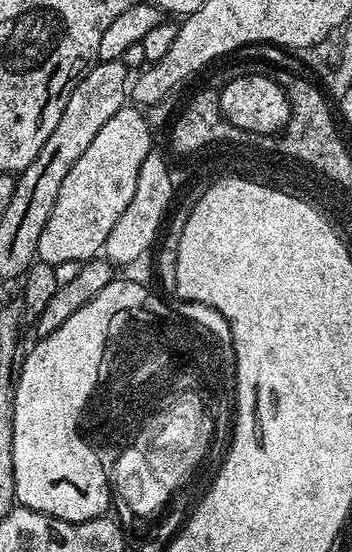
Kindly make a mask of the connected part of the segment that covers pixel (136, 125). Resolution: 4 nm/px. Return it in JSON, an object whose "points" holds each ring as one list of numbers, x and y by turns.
{"points":[[127,103,122,106,100,131,96,131,96,139,88,143,84,155,72,163,68,175,64,175,64,183,60,183,60,195,56,195,56,203,52,207,52,215,48,215,48,223,44,223,44,231,40,231,40,243,38,244,37,260,56,266,69,261,81,261,83,263,97,258,103,252,108,231,116,227,116,219,124,215,124,207,132,199,136,192,136,179,140,175,140,163,152,151,150,145,150,125,141,108]]}

